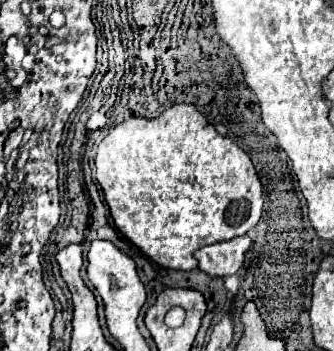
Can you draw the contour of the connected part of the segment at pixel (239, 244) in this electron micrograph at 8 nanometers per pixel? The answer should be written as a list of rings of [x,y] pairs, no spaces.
[[[241,235],[231,241],[215,243],[197,249],[195,259],[199,261],[199,269],[211,277],[229,277],[239,273],[245,261],[245,253],[251,247],[251,237]]]

